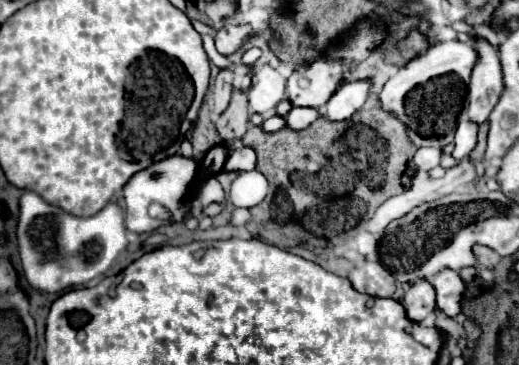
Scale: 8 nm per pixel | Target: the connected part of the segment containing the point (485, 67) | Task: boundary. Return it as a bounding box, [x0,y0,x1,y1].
[467,37,503,125]

